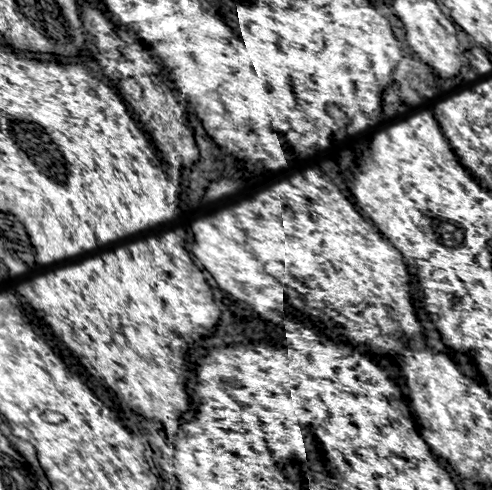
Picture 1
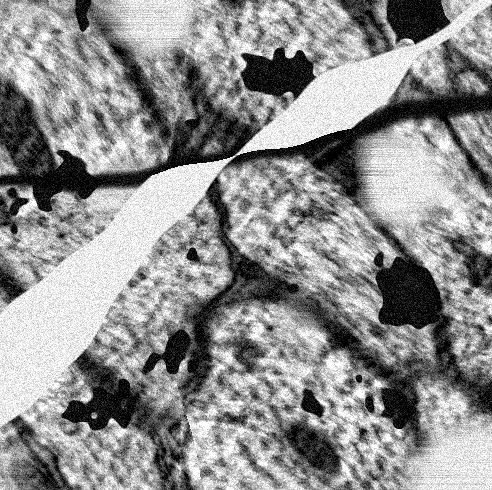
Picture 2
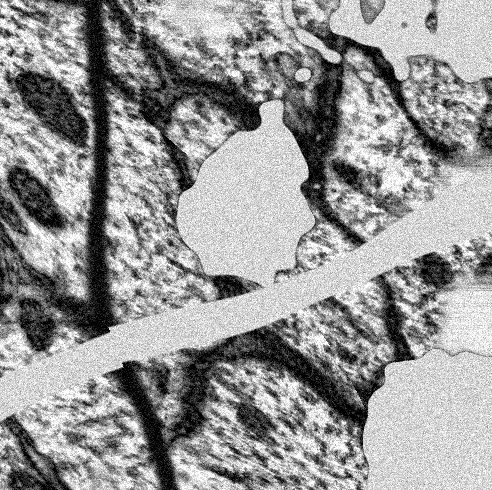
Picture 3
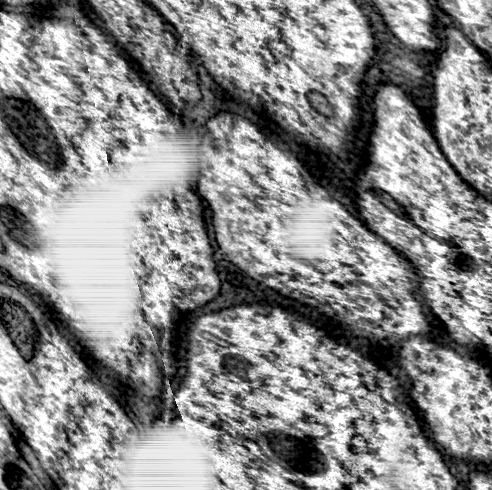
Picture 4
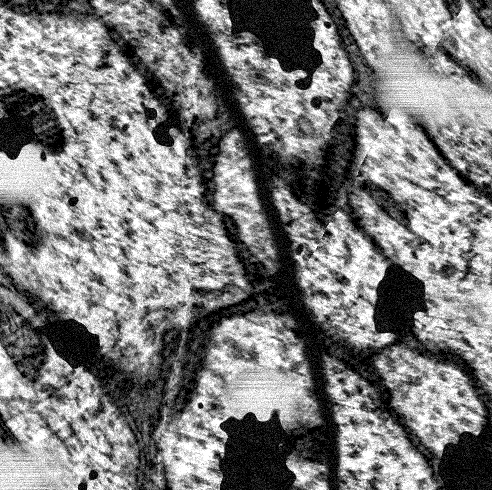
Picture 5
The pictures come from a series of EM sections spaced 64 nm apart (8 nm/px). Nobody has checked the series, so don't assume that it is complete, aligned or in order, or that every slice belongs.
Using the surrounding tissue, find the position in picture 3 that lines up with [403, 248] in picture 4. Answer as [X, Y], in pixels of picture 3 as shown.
[359, 229]

